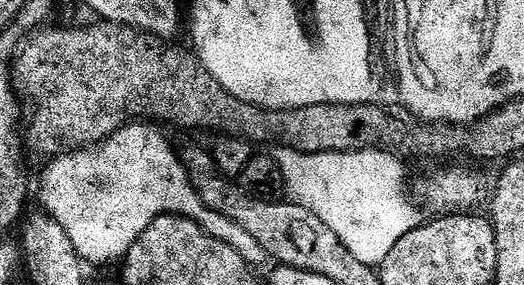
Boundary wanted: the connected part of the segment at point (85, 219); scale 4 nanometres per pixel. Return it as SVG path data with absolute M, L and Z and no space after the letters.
M138 120L117 130L111 138L106 139L107 155L101 166L92 168L78 168L80 158L73 152L64 153L53 159L50 166L42 174L41 201L45 209L52 209L52 196L58 194L58 186L68 186L66 204L76 206L76 220L74 210L70 208L70 224L66 230L71 238L74 251L86 264L92 262L114 262L125 259L132 248L132 244L162 214L180 214L184 218L191 218L203 227L207 234L216 240L228 244L251 267L259 268L267 265L268 259L264 248L227 218L221 218L212 212L200 200L197 190L190 182L190 175L180 154L170 147L170 142L154 124L147 124Z

